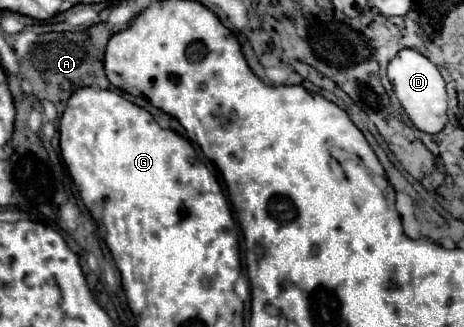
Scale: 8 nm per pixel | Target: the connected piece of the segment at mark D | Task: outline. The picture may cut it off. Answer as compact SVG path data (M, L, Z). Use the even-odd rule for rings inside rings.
M401 50L387 66L387 78L409 120L427 134L437 134L447 124L447 92L437 66L417 50Z

